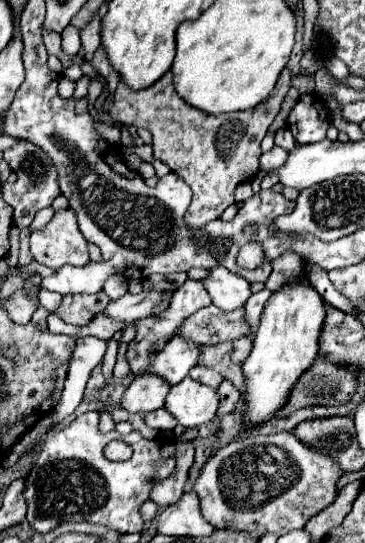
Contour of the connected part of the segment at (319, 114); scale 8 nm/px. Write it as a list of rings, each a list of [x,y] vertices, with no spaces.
[[[301,96],[287,118],[287,126],[291,128],[297,144],[319,142],[325,138],[329,126],[329,110],[319,96]]]

